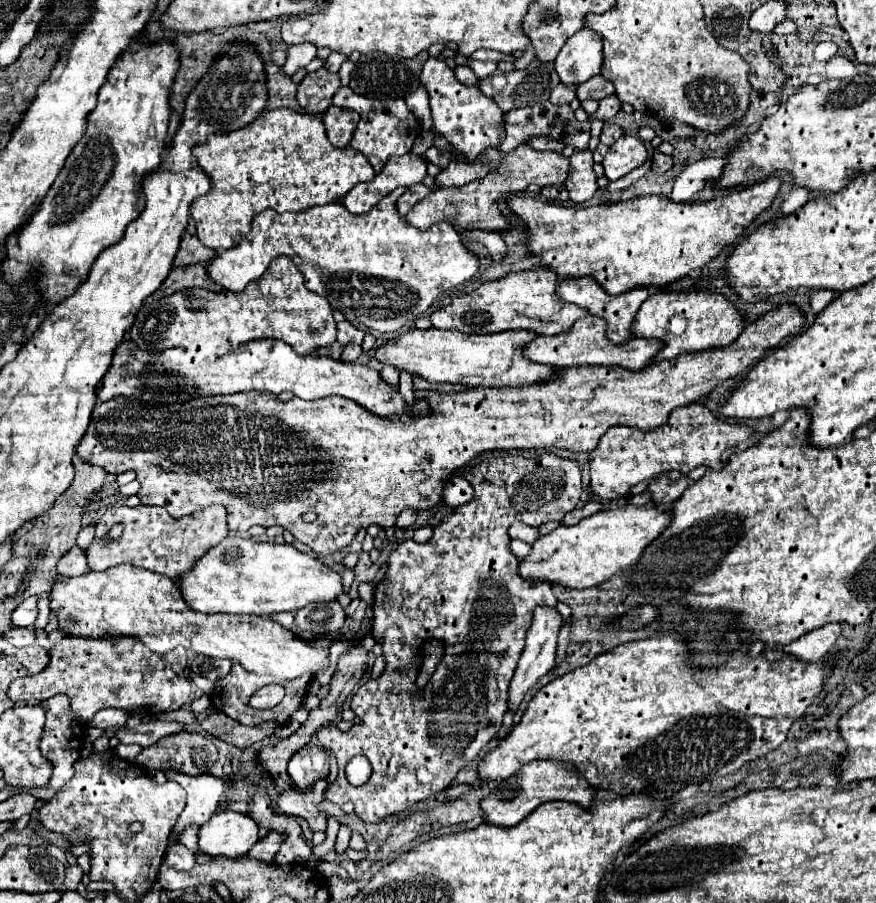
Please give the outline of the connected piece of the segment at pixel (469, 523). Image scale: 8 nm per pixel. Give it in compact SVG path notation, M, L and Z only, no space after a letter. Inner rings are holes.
M543 455L537 459L501 457L471 467L467 479L475 489L475 499L461 505L455 509L453 517L439 523L427 543L417 543L413 539L403 541L387 559L389 571L375 587L371 629L373 637L383 643L387 671L375 683L363 683L351 699L351 709L363 719L361 725L353 725L349 731L327 725L317 733L319 743L327 745L339 763L339 775L327 787L325 797L339 807L351 801L357 817L365 823L381 823L387 817L407 811L445 791L455 775L497 735L507 711L507 687L523 651L533 609L537 605L557 605L549 583L527 583L527 579L519 575L519 559L509 549L511 537L507 529L515 521L535 529L547 521L561 523L565 513L575 509L581 495L579 463L557 455ZM425 639L445 641L445 661L441 661L427 687L415 691L413 681L419 663L415 663L411 655ZM353 755L365 755L373 767L369 781L361 787L351 785L345 777L345 765Z

